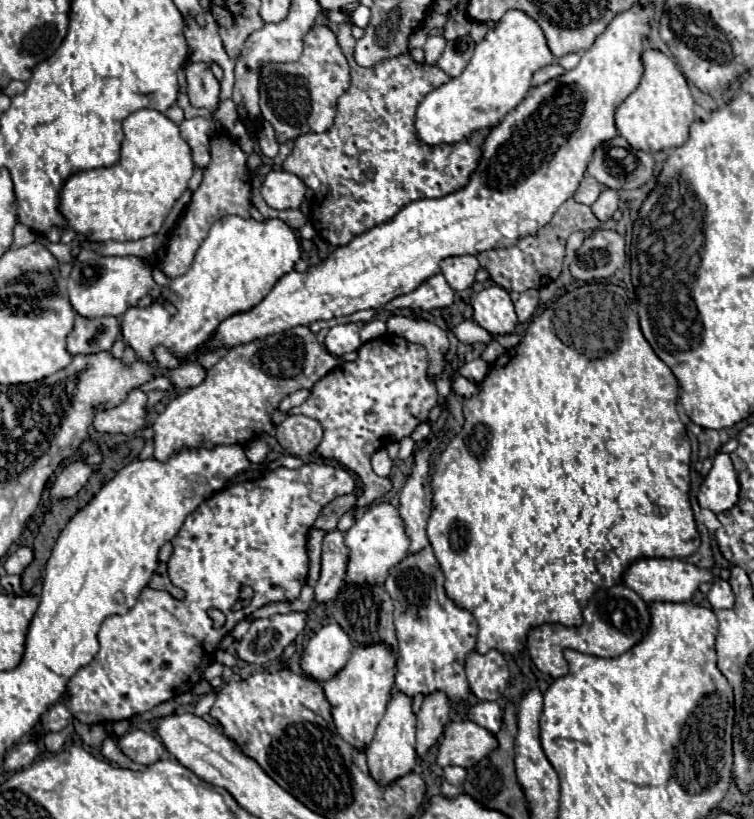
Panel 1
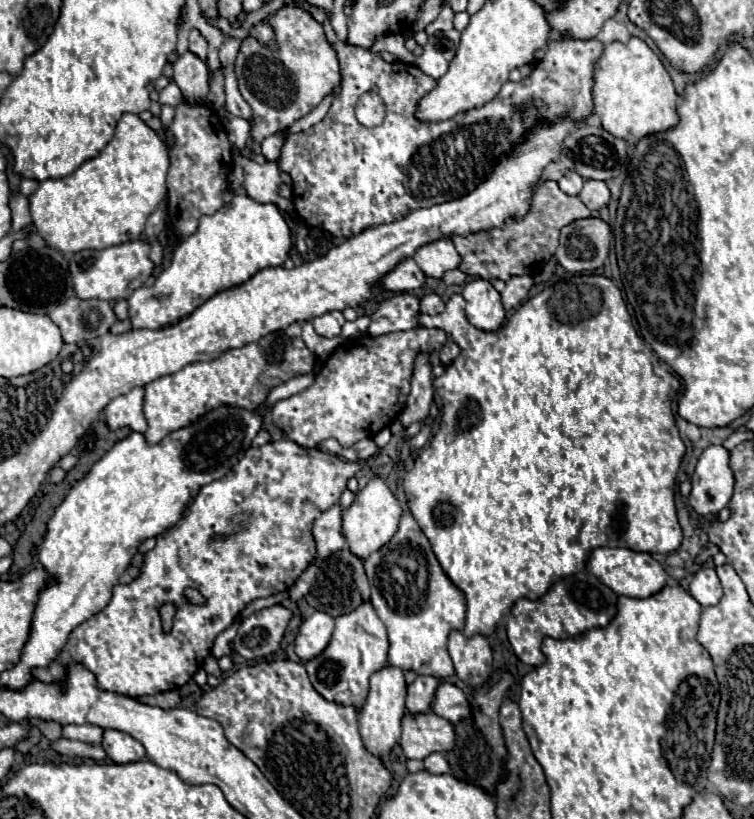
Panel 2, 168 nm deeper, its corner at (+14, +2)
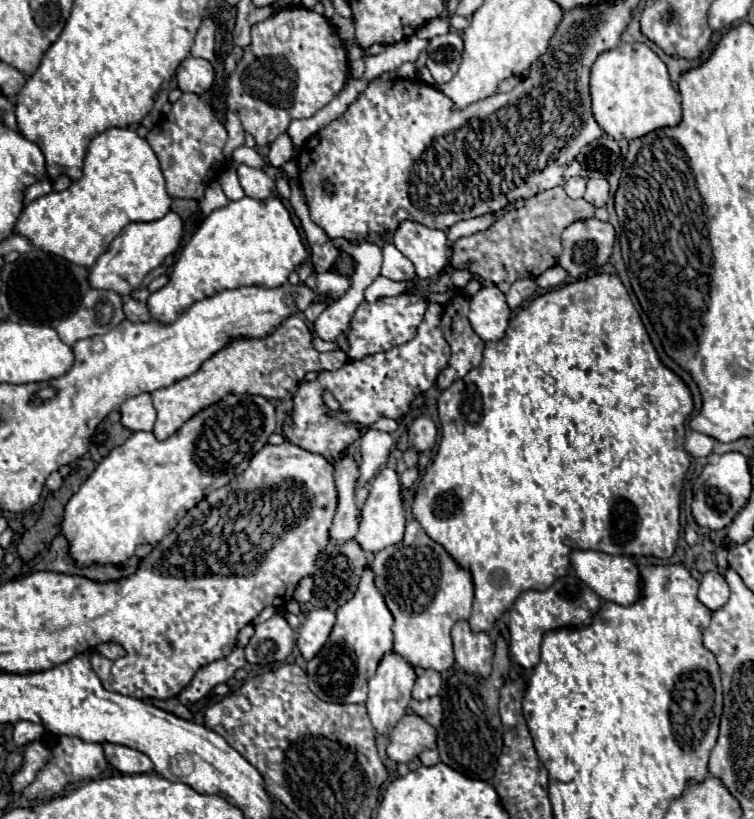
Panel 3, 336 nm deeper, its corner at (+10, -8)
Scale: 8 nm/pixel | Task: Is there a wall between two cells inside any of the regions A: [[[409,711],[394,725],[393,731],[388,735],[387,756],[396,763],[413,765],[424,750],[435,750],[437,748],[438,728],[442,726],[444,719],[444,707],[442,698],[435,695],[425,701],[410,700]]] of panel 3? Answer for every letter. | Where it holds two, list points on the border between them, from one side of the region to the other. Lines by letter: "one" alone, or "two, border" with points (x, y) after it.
A: two, border (409, 710), (417, 713), (437, 729)

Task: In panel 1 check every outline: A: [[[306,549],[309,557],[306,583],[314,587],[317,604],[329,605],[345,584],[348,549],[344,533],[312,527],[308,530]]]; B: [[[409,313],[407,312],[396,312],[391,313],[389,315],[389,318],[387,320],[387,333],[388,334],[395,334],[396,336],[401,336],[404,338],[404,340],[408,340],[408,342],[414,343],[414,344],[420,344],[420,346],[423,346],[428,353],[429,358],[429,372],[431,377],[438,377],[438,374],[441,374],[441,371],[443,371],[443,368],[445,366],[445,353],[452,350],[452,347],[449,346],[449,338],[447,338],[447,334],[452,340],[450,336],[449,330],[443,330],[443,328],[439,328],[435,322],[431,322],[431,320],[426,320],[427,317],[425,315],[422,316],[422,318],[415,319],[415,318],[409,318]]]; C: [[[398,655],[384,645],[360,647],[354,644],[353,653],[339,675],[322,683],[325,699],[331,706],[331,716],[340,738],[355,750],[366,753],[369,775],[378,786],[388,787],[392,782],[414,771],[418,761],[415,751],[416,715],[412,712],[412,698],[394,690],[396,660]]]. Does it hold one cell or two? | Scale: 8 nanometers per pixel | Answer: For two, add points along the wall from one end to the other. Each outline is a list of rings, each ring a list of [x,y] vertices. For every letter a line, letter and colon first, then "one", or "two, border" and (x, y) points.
A: two, border (328, 532), (322, 538), (319, 576), (314, 587)
B: one
C: two, border (393, 689), (386, 703), (384, 713), (376, 725), (374, 735), (365, 751)

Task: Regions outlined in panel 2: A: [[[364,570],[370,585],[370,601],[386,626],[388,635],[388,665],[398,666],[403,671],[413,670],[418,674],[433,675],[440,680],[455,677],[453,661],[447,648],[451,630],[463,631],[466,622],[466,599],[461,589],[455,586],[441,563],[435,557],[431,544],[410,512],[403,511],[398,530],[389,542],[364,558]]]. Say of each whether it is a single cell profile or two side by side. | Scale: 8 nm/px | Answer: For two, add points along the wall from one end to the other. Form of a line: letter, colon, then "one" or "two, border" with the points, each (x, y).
A: one

